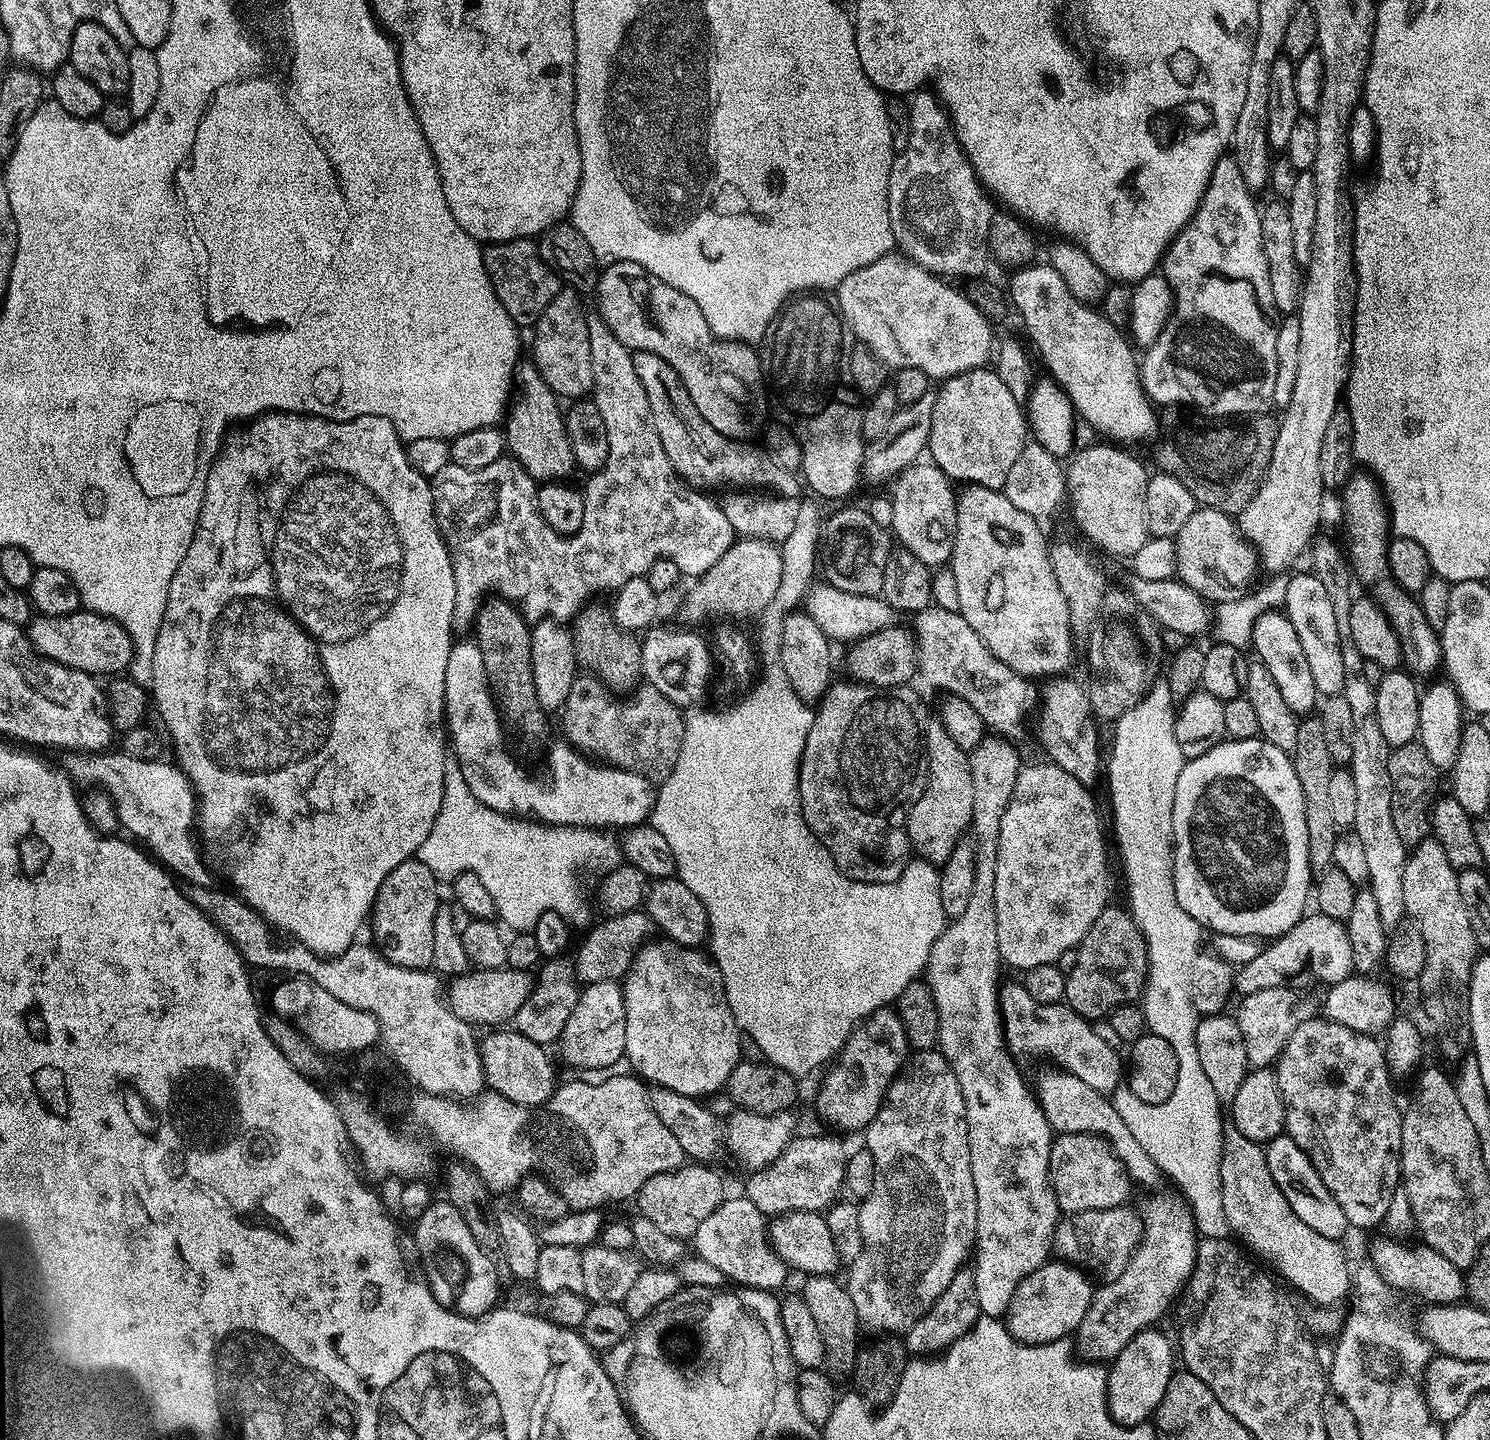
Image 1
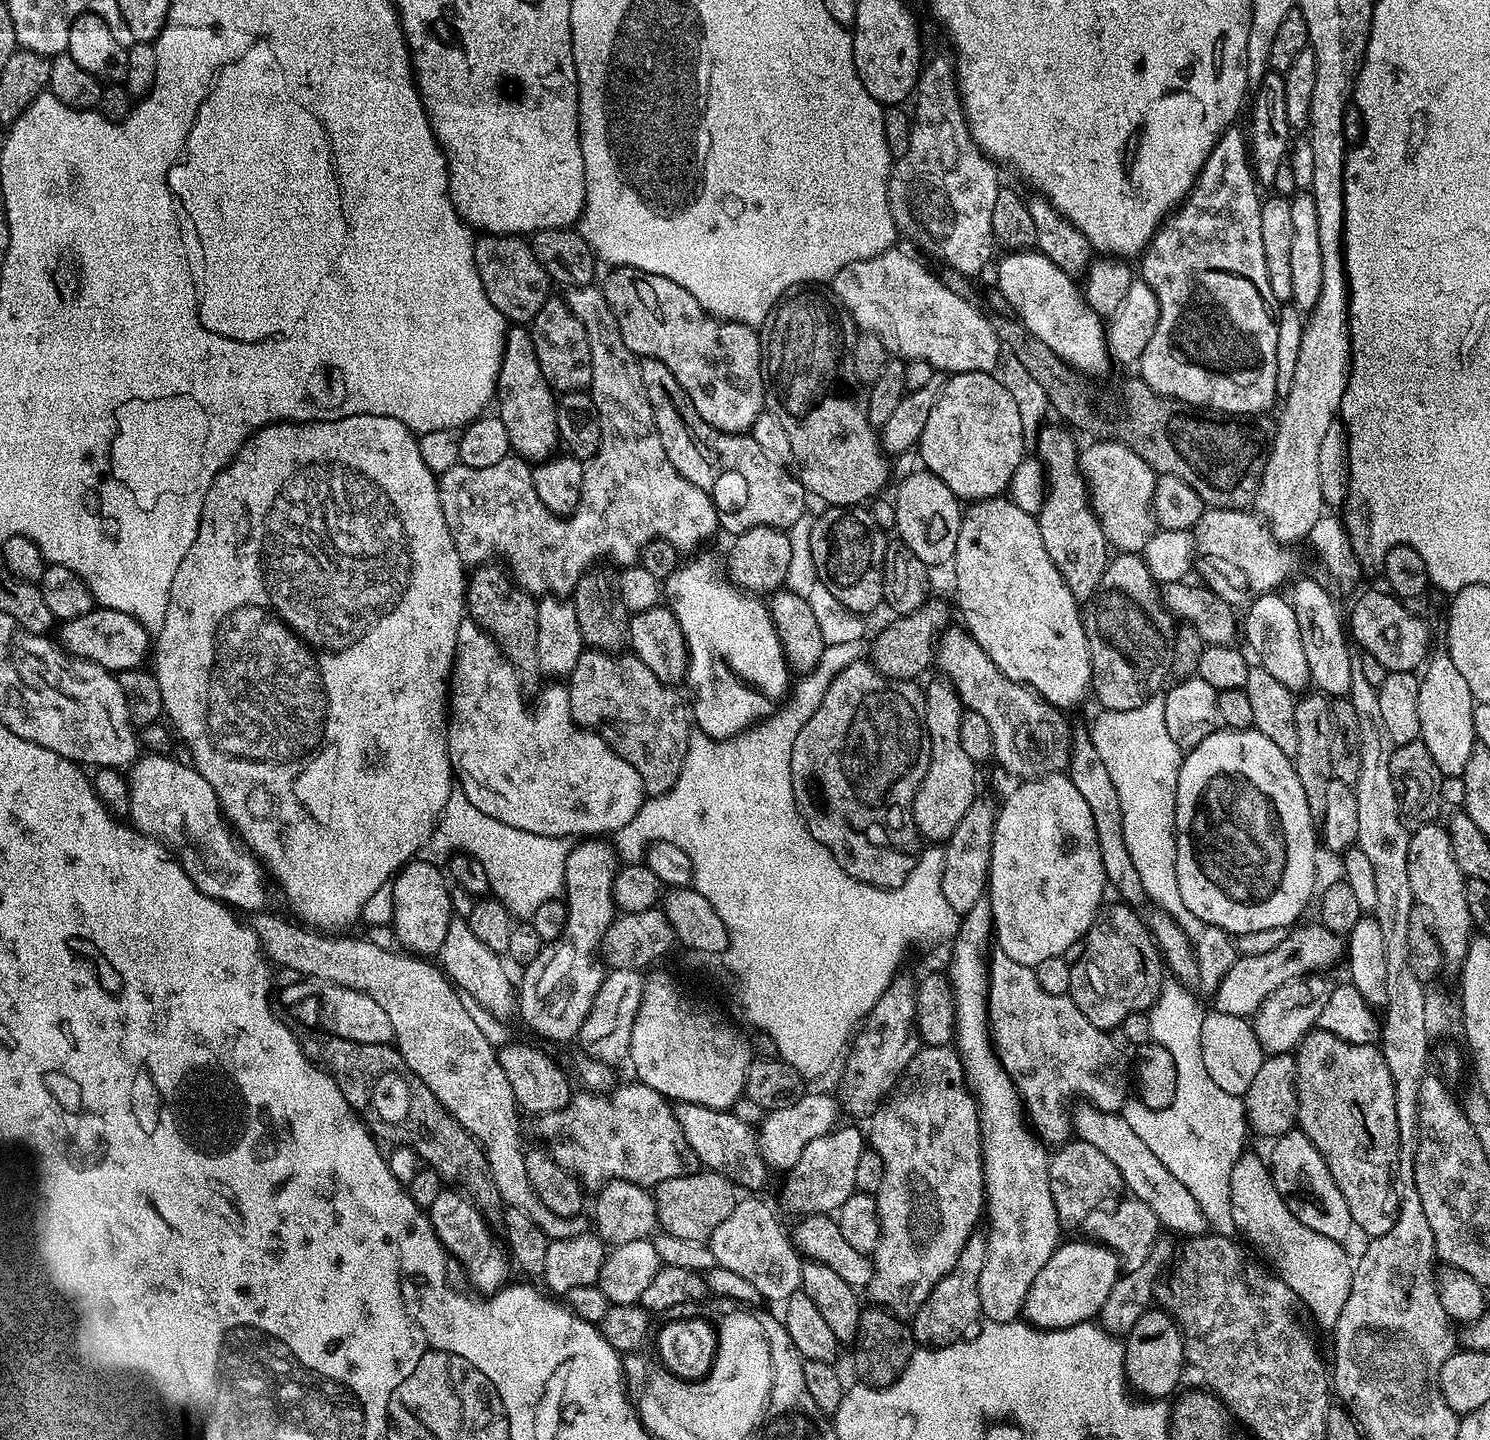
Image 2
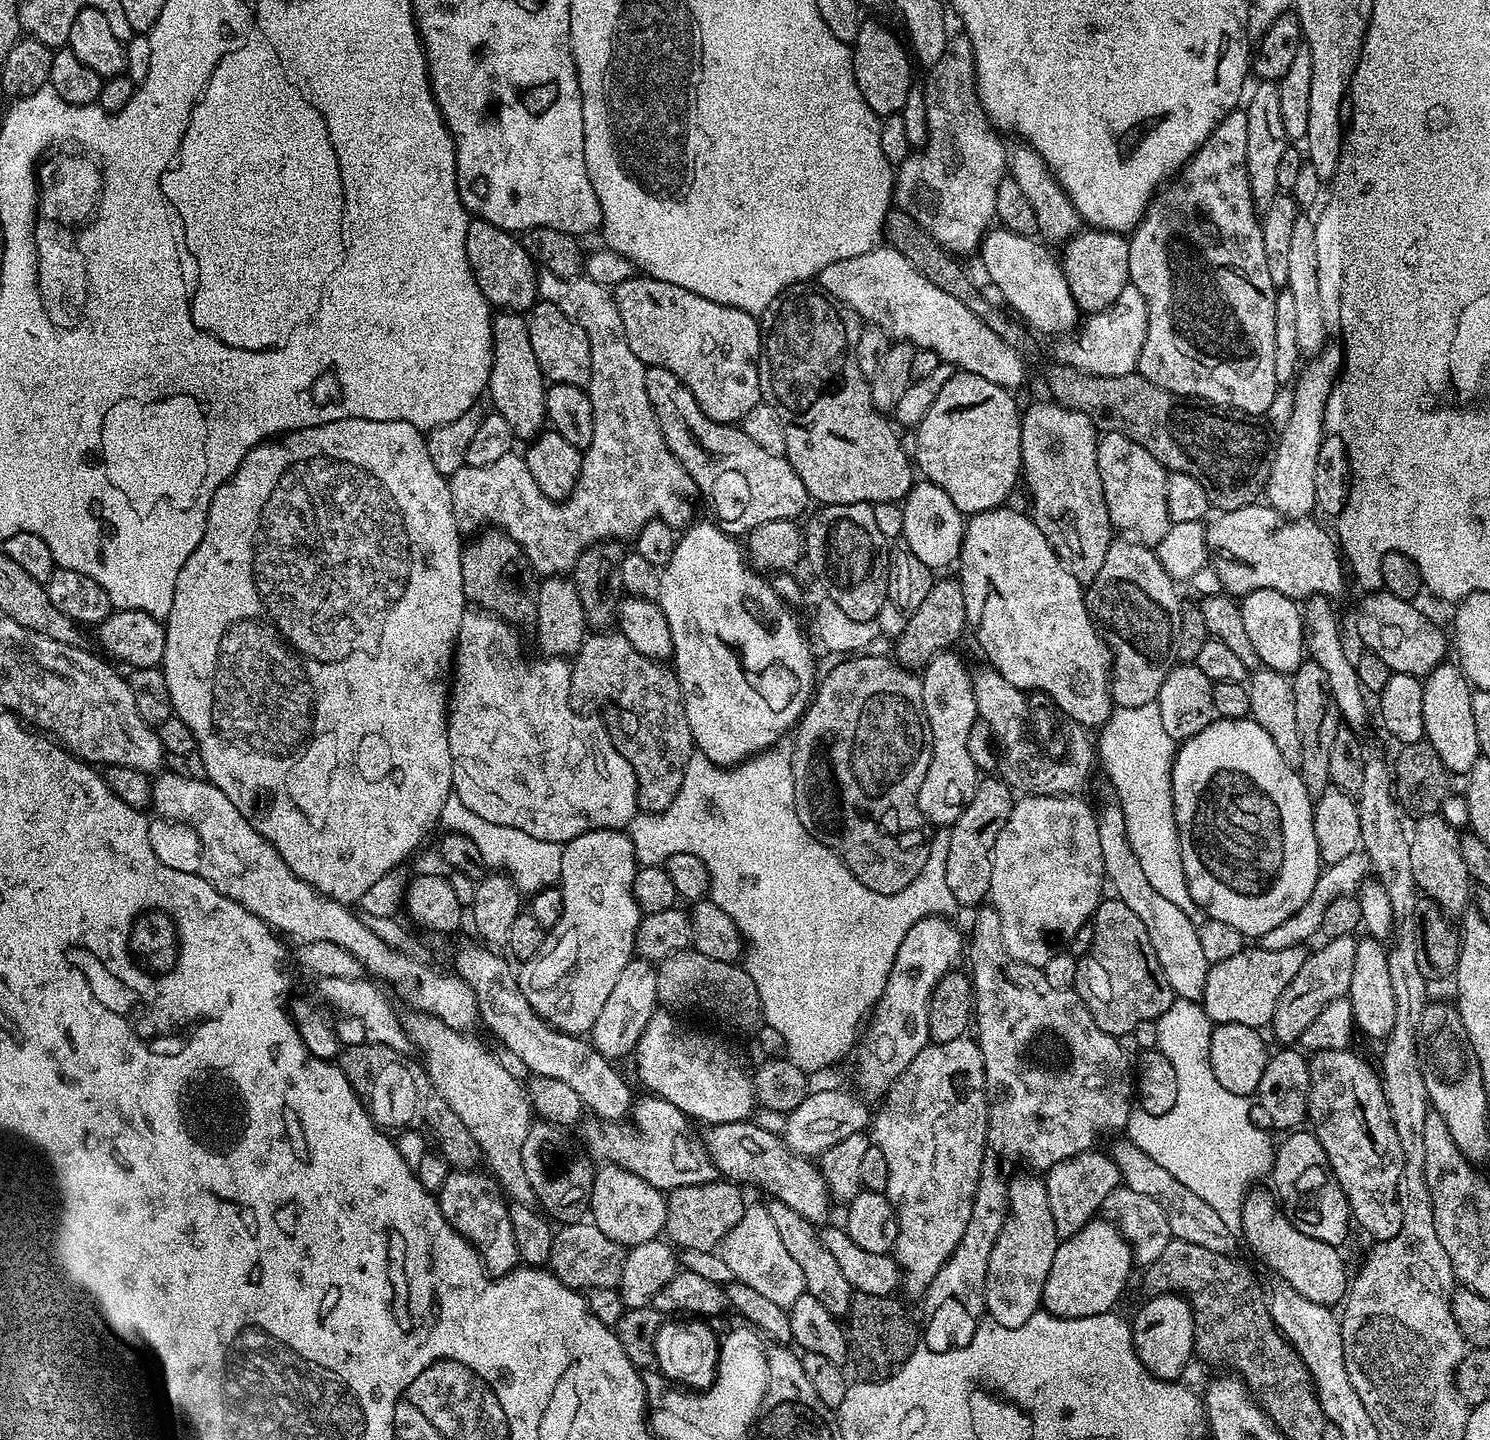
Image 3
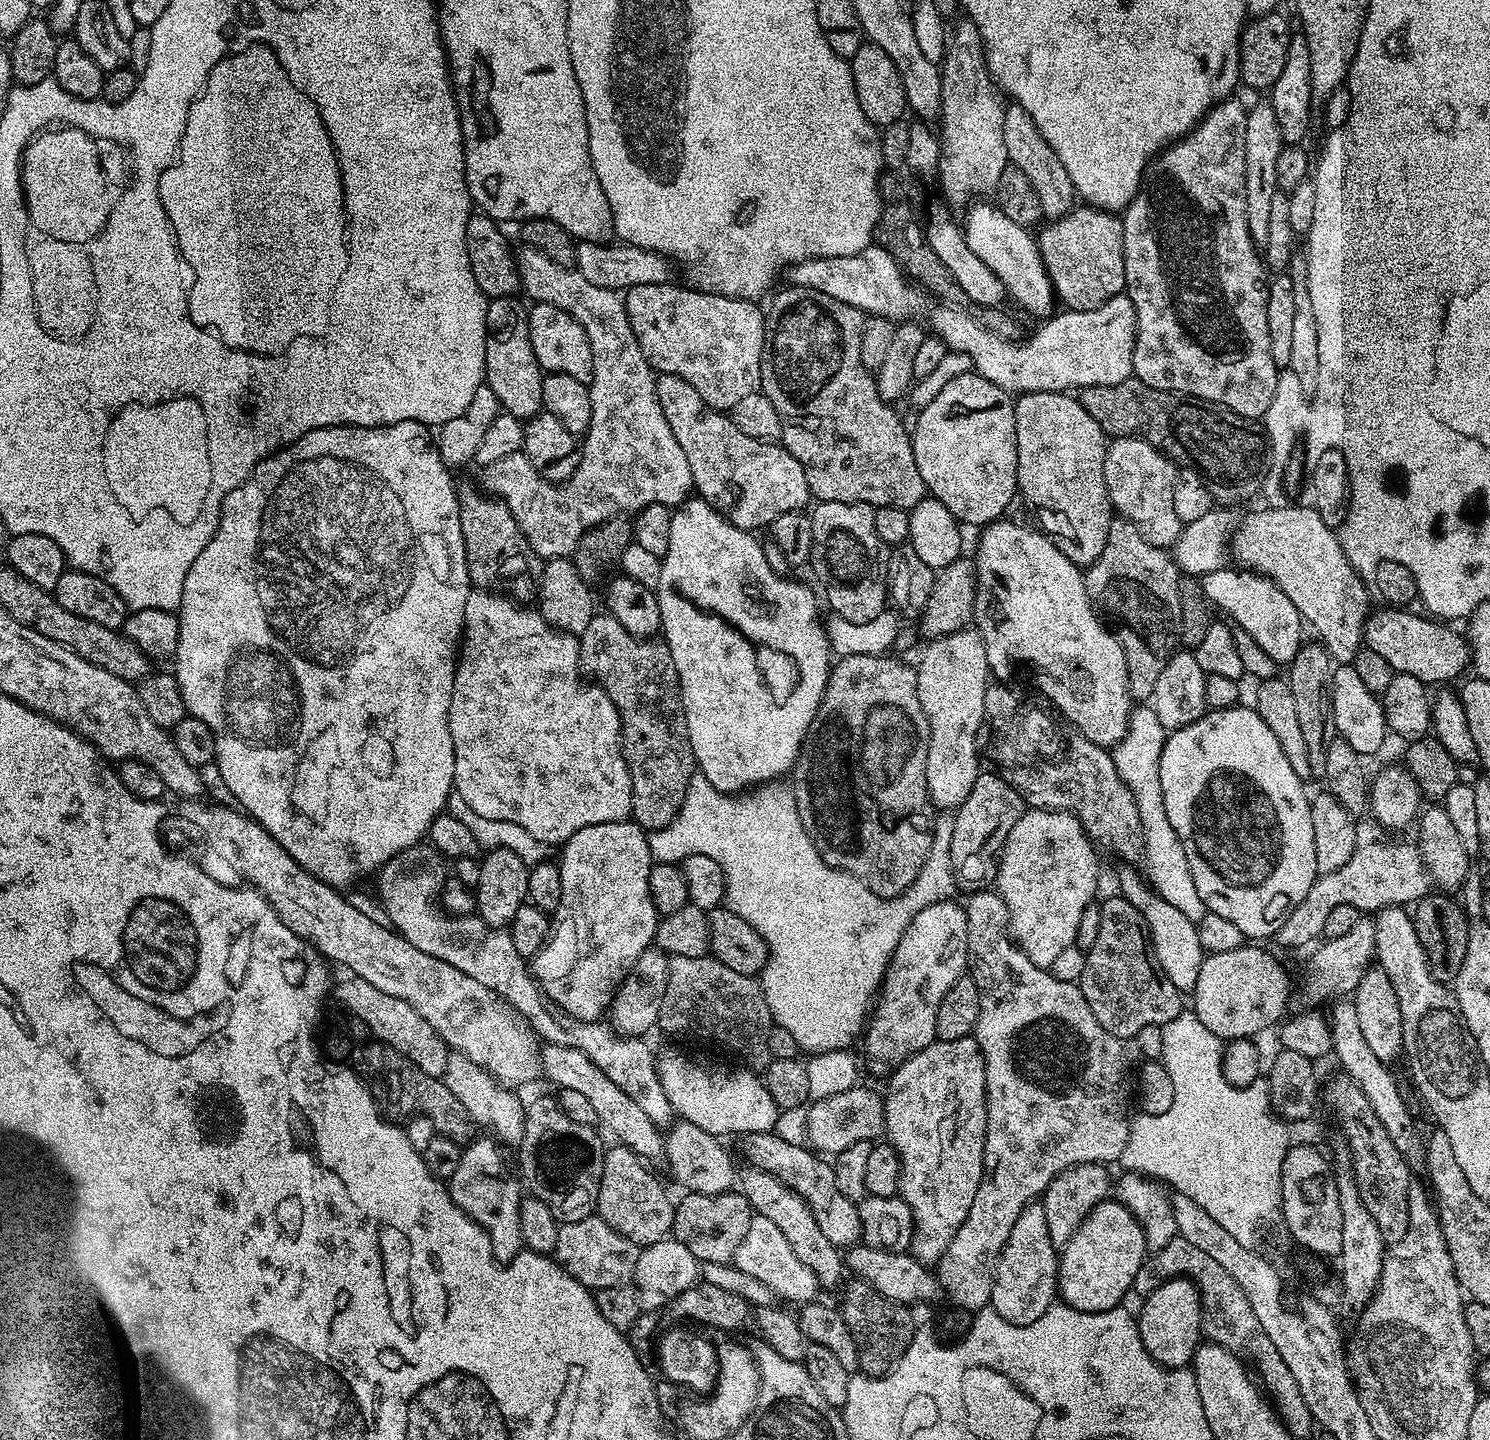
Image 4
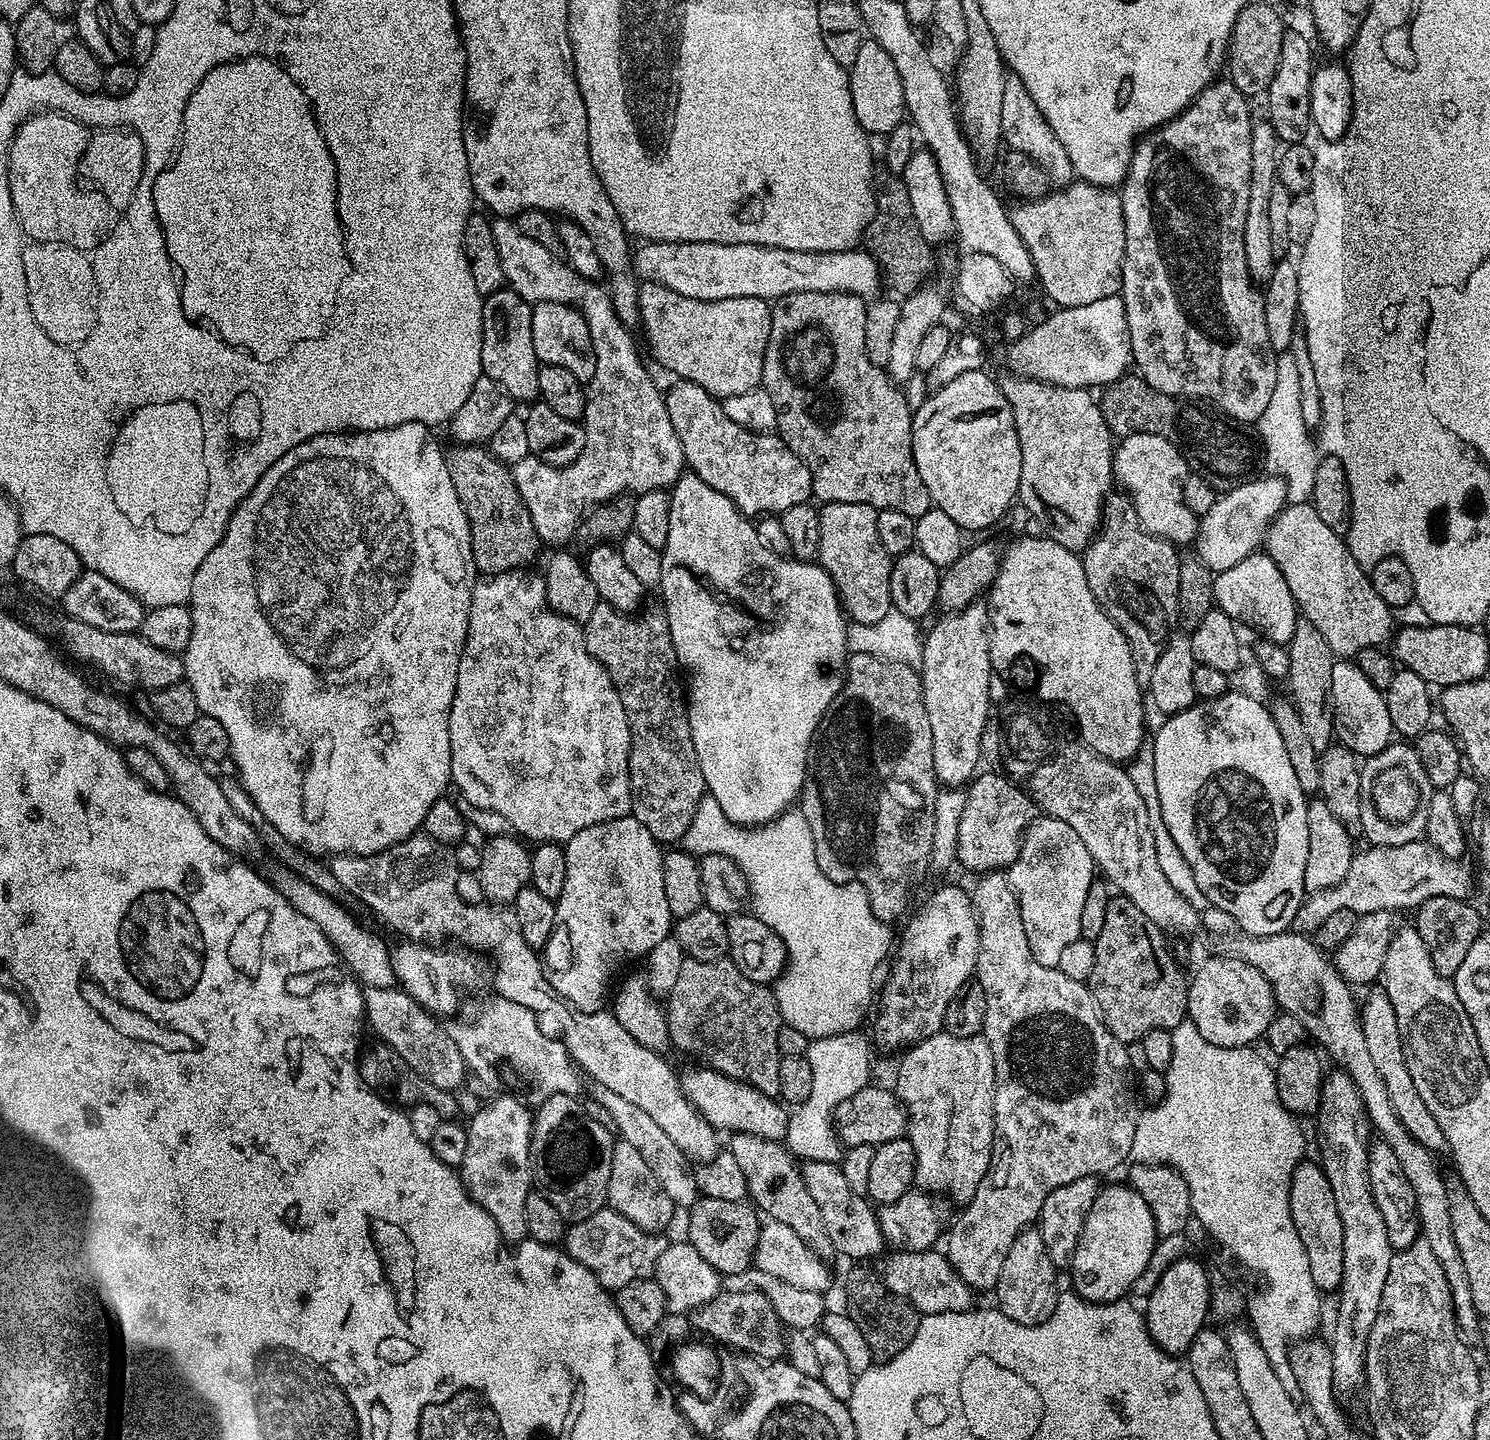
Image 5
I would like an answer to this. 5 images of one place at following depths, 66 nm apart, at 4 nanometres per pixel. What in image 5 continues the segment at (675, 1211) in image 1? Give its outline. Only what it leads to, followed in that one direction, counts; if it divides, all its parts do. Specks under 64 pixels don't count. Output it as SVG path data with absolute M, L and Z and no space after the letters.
M706 1196L697 1199L687 1216L687 1243L692 1244L694 1250L698 1250L698 1254L702 1254L702 1258L706 1258L706 1262L710 1262L721 1277L742 1274L753 1267L762 1220L751 1203L742 1200L726 1202L722 1198Z

